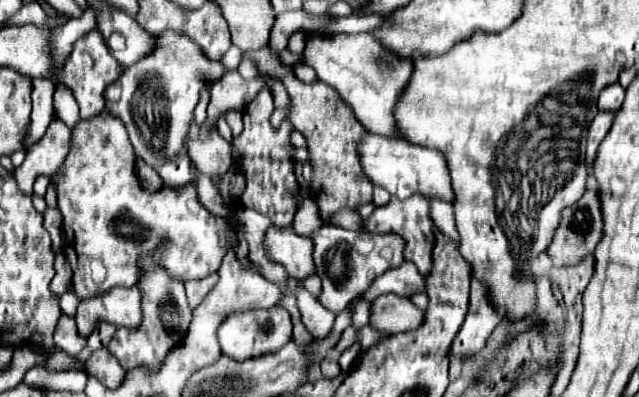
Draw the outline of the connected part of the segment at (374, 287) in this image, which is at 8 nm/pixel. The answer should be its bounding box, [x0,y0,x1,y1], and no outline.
[360,262,424,302]

